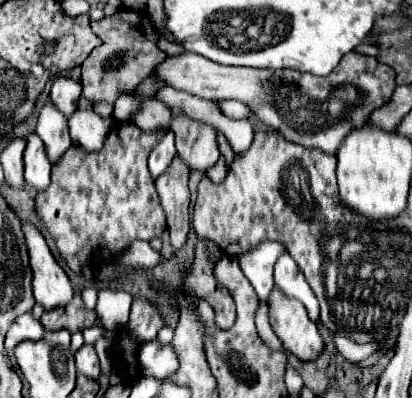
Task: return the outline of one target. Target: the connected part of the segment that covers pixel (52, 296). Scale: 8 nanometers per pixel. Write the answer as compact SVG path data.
M22 221L22 233L28 247L36 303L40 303L46 311L70 303L74 295L72 283L64 269L56 263L42 233L30 221Z

